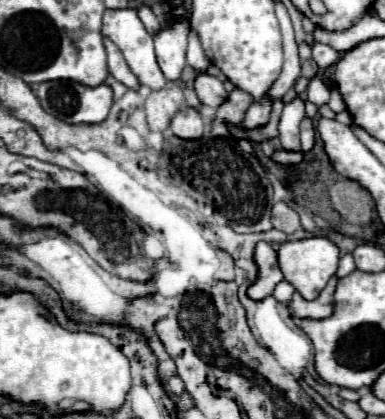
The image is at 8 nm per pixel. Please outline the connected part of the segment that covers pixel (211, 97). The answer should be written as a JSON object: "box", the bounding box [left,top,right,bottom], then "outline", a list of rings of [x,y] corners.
{"box":[194,72,226,106],"outline":[[[200,72],[196,76],[194,90],[196,90],[200,102],[206,106],[220,106],[220,102],[224,102],[224,98],[226,98],[226,90],[224,90],[222,82],[218,78],[210,76],[208,72]]]}

